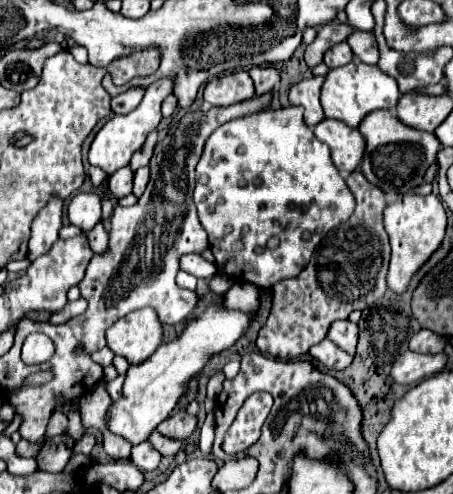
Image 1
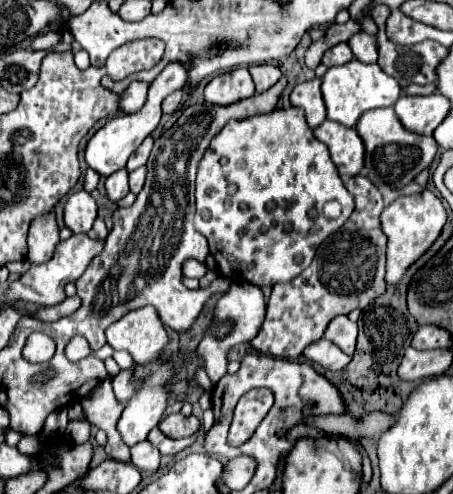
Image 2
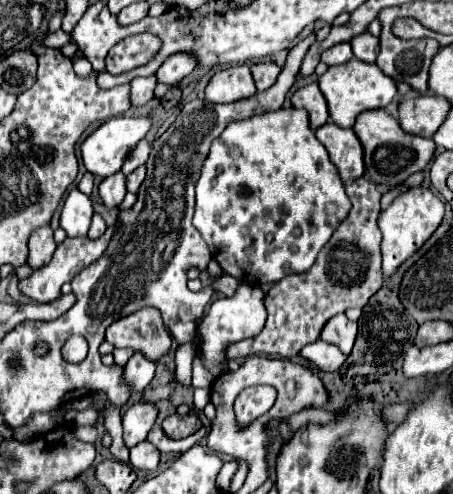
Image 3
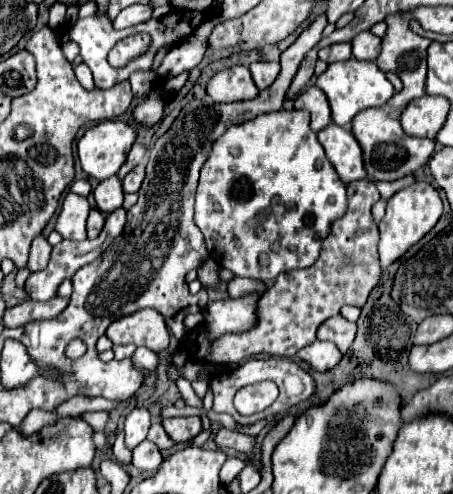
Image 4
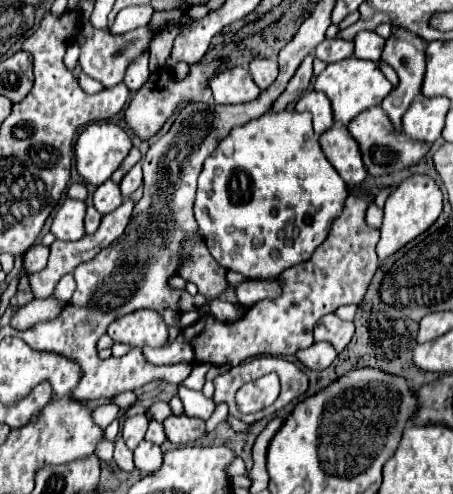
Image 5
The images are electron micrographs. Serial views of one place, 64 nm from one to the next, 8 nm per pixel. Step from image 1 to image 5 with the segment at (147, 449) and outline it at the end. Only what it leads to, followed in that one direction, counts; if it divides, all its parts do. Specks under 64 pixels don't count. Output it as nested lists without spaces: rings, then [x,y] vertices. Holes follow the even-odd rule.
[[[142,440],[138,444],[138,448],[134,450],[134,464],[136,464],[138,470],[142,470],[146,474],[156,472],[160,468],[160,464],[162,464],[162,450],[160,450],[160,446]]]

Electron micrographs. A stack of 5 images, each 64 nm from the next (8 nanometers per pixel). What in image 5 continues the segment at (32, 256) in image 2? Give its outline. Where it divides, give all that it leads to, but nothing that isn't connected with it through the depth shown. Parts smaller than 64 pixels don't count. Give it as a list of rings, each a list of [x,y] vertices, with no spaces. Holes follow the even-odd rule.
[[[34,244],[28,252],[26,252],[26,256],[24,256],[24,270],[28,272],[28,274],[32,274],[32,272],[40,272],[44,266],[46,266],[46,262],[48,262],[48,246],[44,246],[44,244]]]

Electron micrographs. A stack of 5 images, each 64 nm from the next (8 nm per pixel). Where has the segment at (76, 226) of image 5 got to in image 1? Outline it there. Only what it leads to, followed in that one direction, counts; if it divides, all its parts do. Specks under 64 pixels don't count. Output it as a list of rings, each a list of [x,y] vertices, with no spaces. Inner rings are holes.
[[[76,194],[68,206],[68,218],[74,226],[92,230],[100,222],[100,196],[98,194]]]

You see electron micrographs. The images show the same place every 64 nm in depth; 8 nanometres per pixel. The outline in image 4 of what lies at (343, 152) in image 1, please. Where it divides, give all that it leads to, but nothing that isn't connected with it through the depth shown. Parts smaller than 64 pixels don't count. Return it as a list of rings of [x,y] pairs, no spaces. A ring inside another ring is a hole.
[[[330,124],[318,132],[318,140],[326,150],[328,160],[336,168],[340,180],[344,184],[362,180],[366,176],[362,162],[362,148],[350,128],[340,128],[338,124]]]

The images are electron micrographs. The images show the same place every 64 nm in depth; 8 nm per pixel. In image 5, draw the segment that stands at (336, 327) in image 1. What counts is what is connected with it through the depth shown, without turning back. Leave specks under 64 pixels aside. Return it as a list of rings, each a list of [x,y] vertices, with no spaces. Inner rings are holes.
[[[328,314],[314,328],[314,340],[330,342],[338,352],[342,352],[354,336],[354,322],[344,322],[336,314]]]

